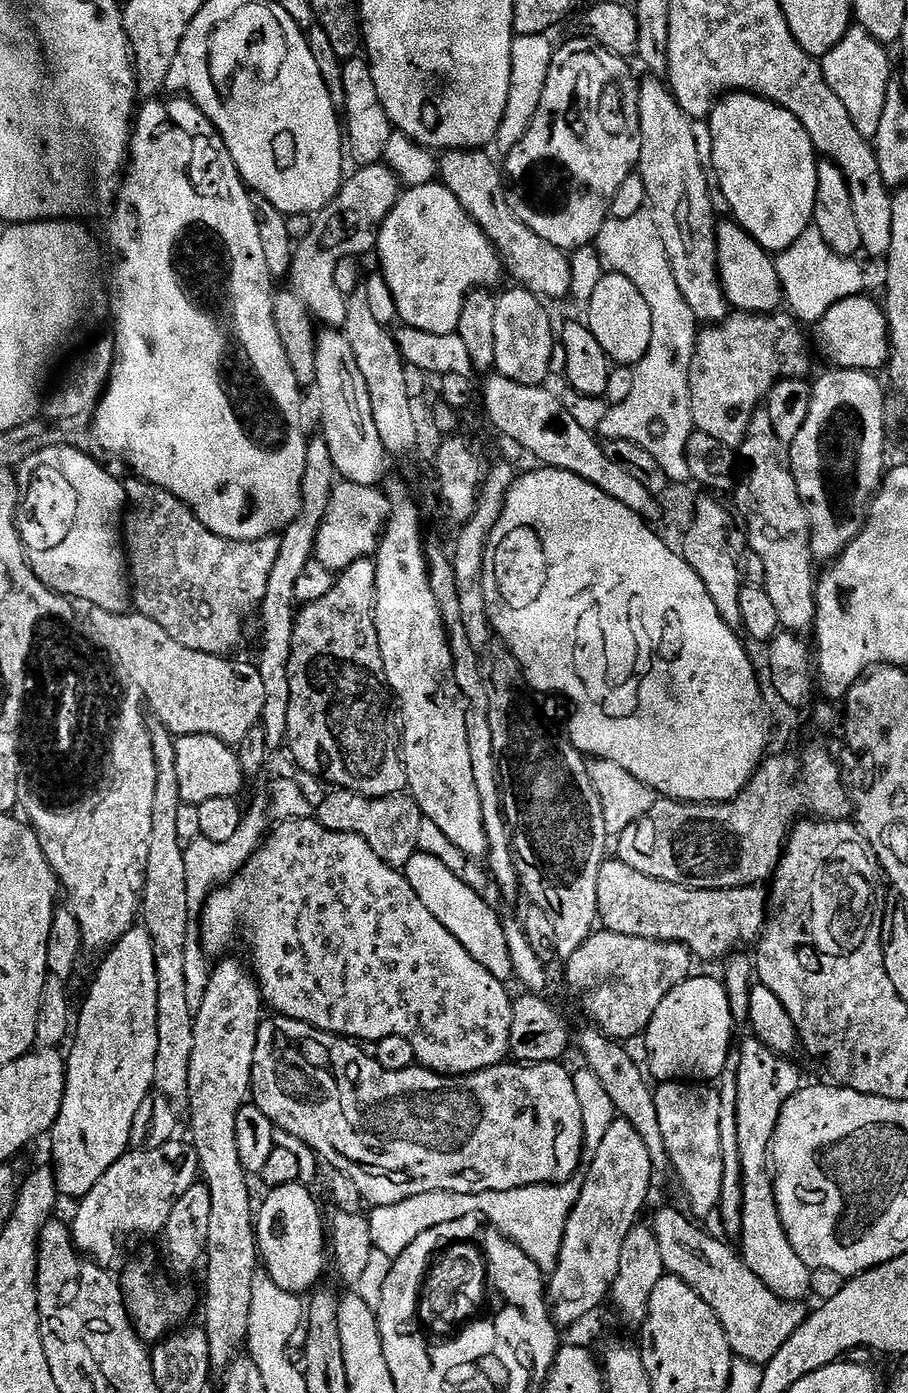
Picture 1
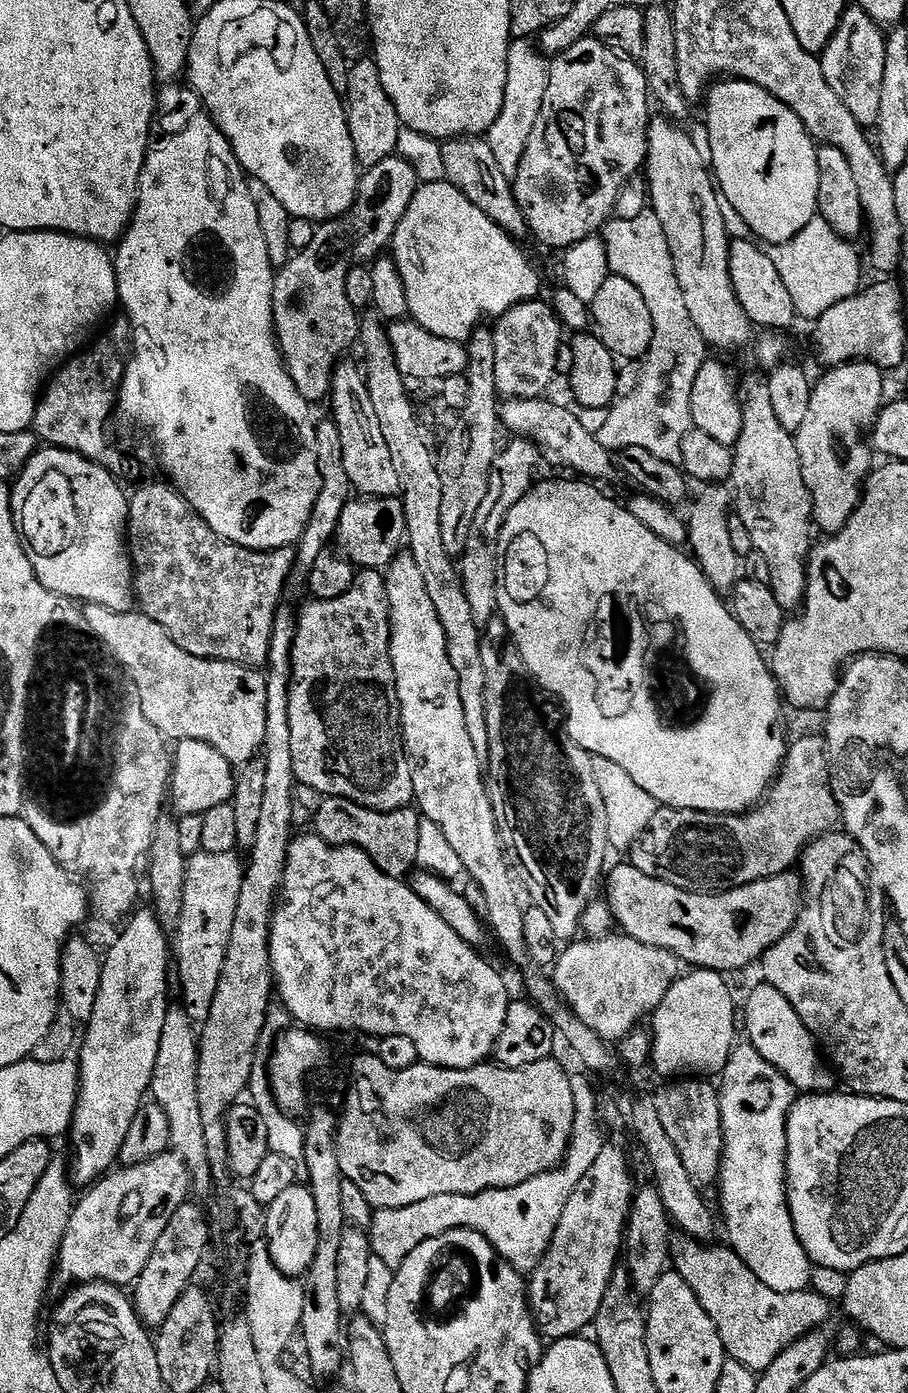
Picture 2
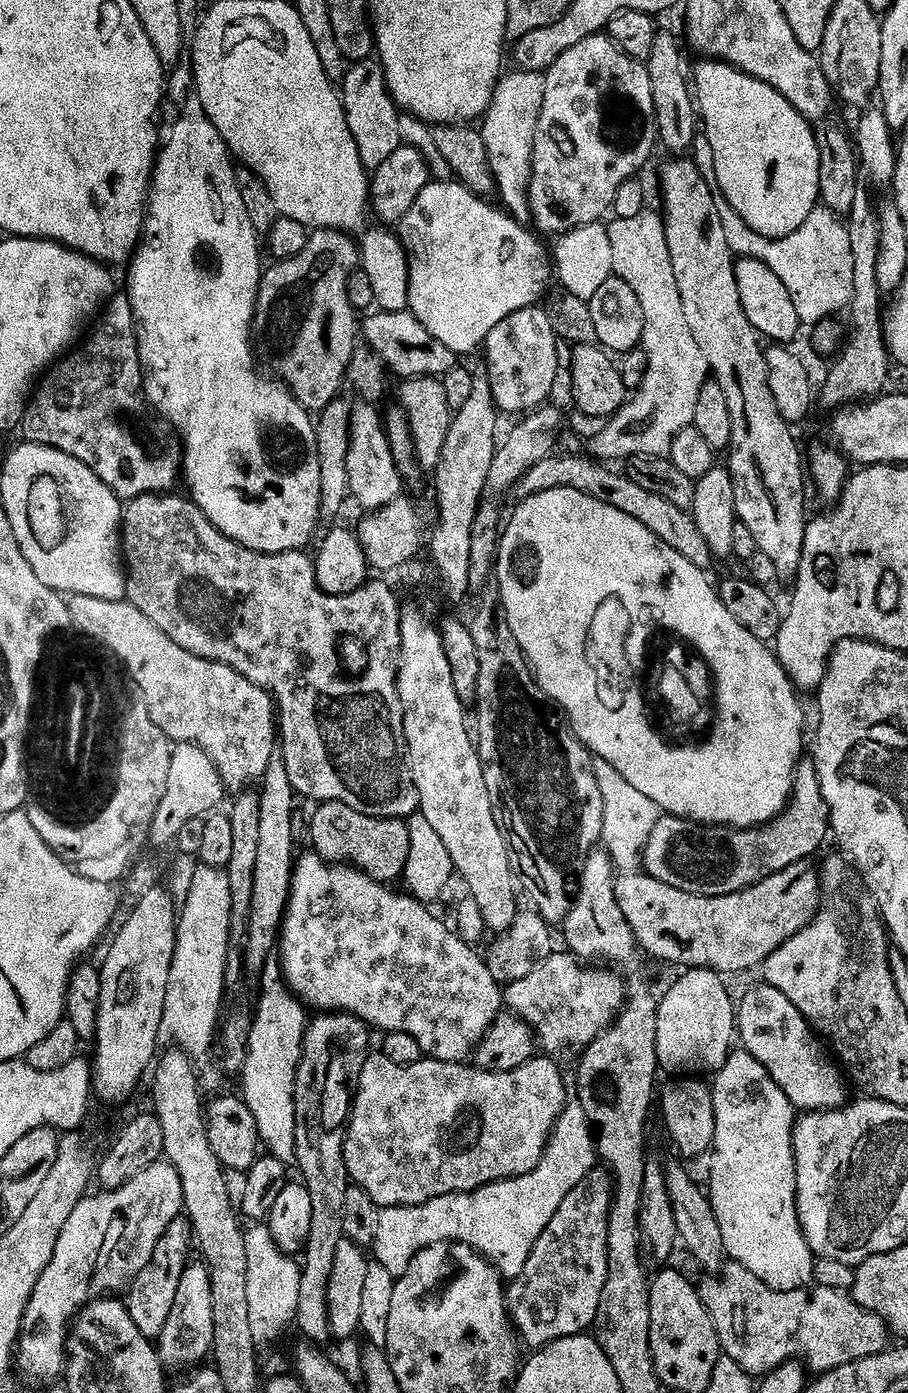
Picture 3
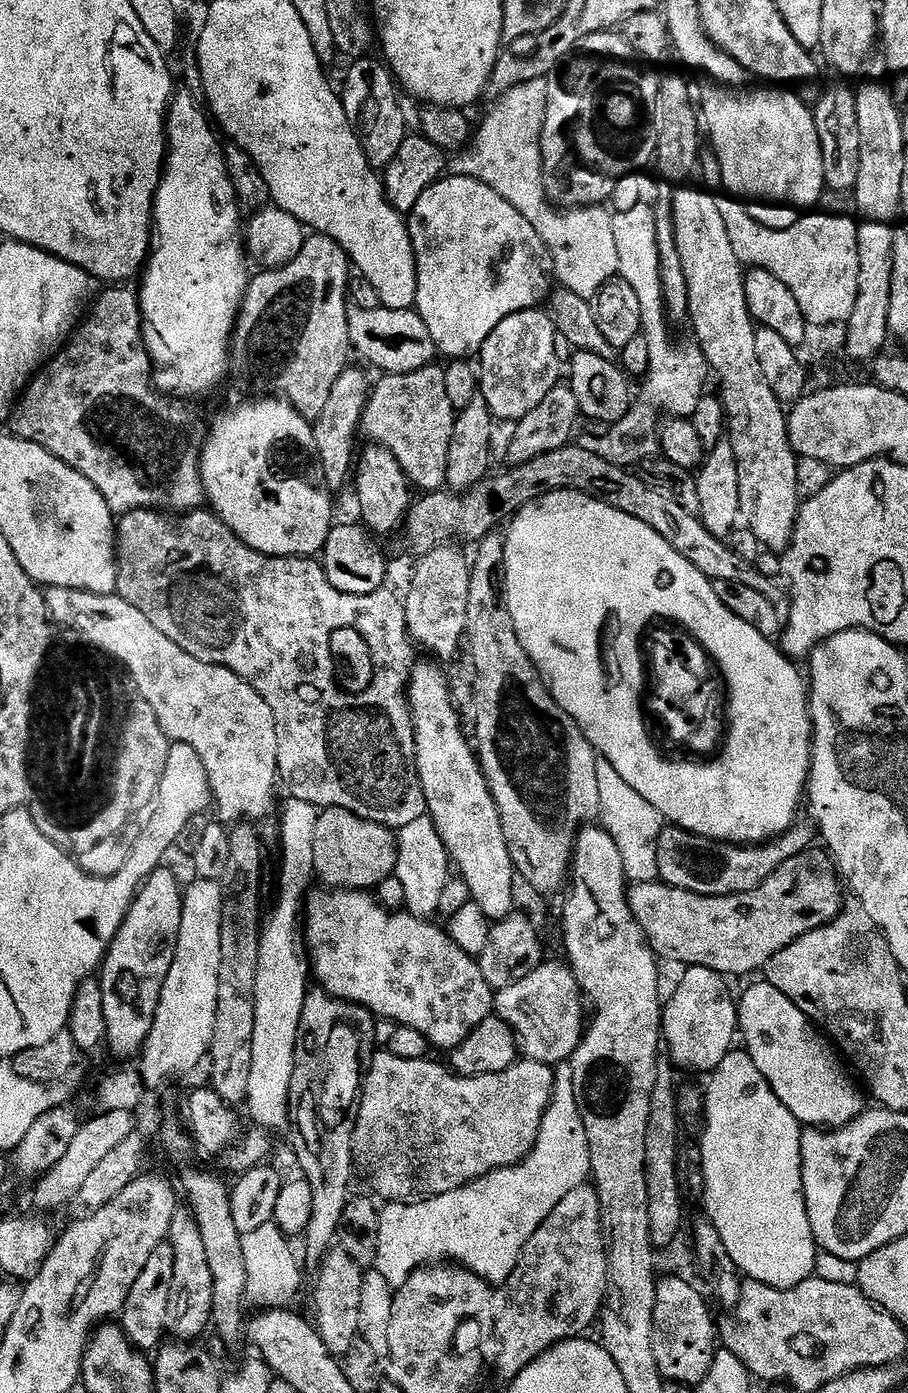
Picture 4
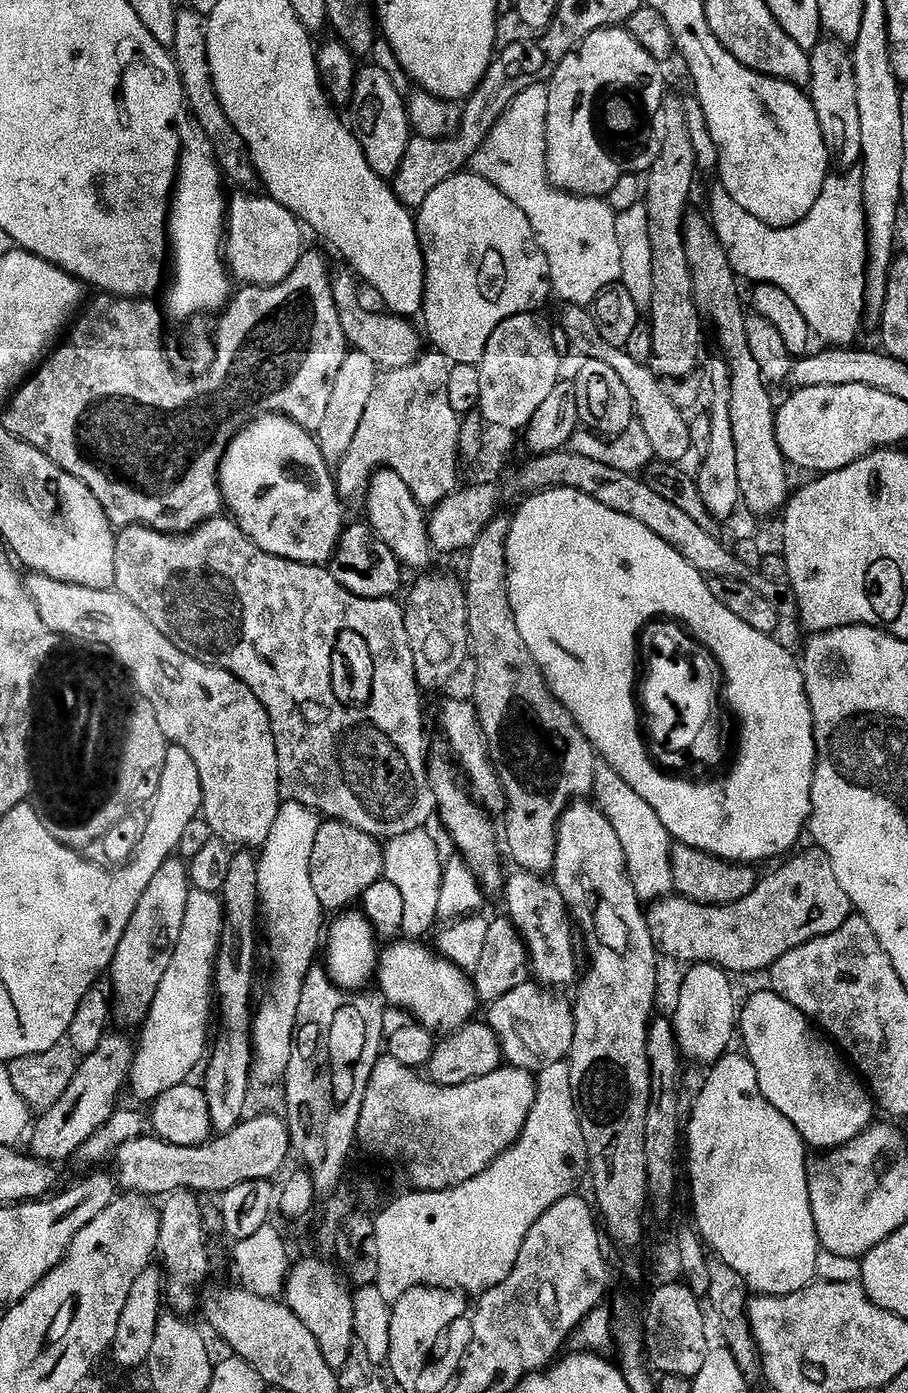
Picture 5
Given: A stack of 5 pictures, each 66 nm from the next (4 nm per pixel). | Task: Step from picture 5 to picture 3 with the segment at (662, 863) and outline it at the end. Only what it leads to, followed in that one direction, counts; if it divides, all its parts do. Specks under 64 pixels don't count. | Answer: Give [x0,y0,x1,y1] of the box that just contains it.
[592,759,662,873]

